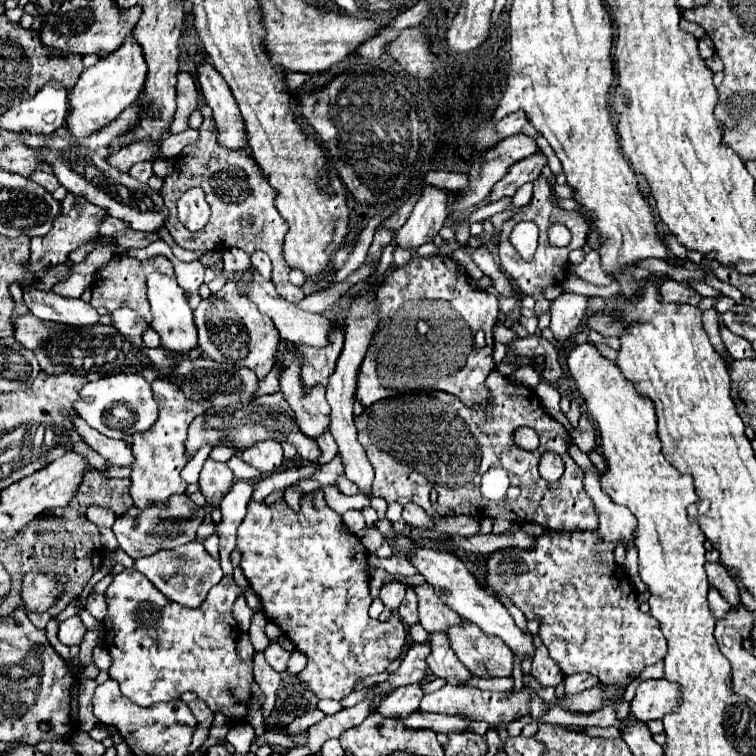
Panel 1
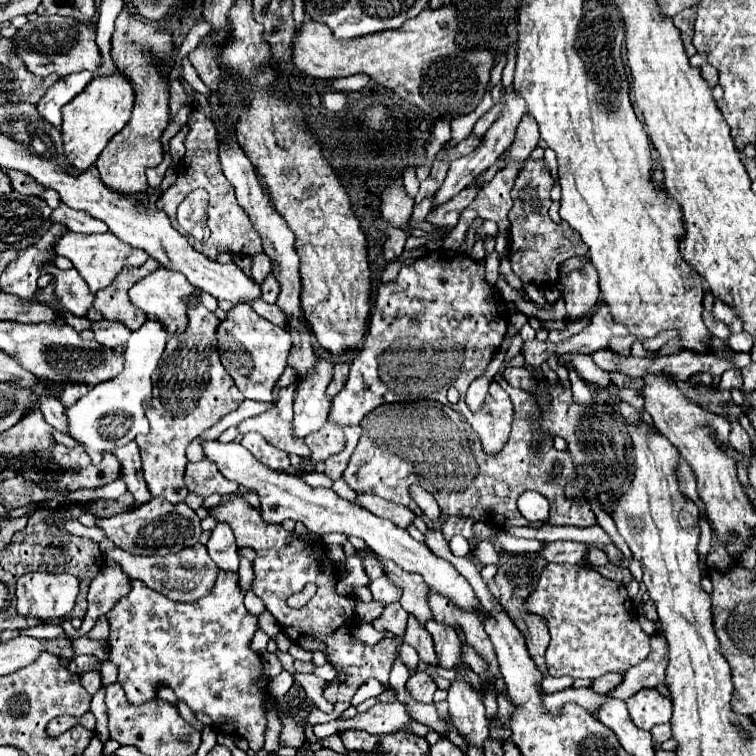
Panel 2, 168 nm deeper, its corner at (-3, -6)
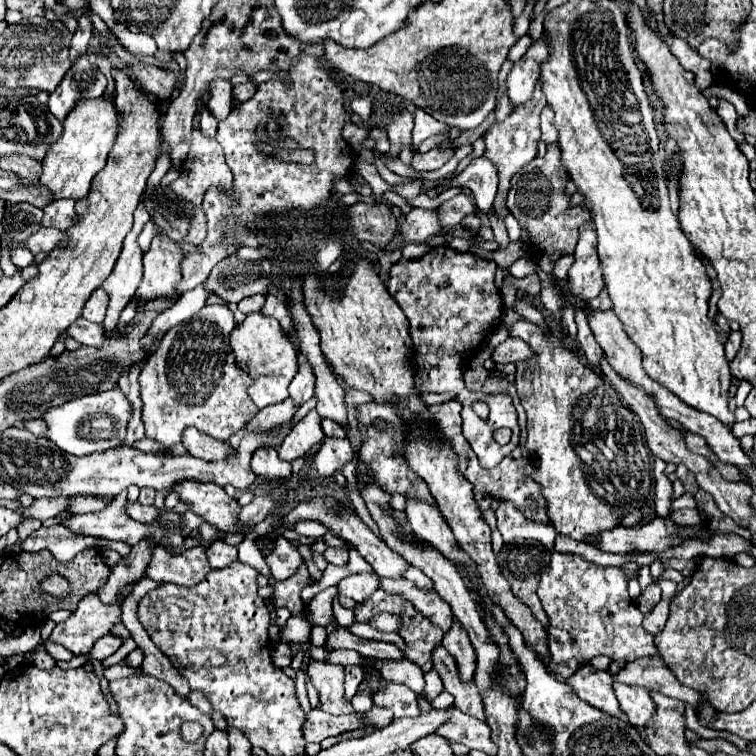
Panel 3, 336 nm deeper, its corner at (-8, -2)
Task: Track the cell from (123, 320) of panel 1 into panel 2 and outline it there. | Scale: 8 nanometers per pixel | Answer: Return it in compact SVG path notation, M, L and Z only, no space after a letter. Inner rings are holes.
M110 320L92 322L90 330L94 332L94 340L102 348L114 348L116 344L126 344L128 336L132 334L130 330L126 330L126 326L122 326L118 322L110 322Z

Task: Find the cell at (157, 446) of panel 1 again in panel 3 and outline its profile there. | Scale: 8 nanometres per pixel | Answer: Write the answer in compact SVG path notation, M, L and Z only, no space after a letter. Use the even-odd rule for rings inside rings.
M223 304L205 306L191 322L171 328L157 344L141 370L141 400L143 424L147 438L153 438L163 448L181 444L183 428L196 427L213 438L229 440L255 414L257 406L247 394L251 376L239 370L231 352L229 334L237 326L233 312Z

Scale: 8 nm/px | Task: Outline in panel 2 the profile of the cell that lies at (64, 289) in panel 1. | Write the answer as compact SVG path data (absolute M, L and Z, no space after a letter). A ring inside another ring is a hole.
M66 232L54 244L54 254L68 258L80 276L86 280L86 284L90 286L92 292L98 292L98 290L106 288L114 280L114 274L118 274L124 266L142 266L148 260L148 254L144 250L138 250L138 248L132 248L132 246L124 244L112 232L106 232L102 236L100 234L94 236L94 234ZM80 264L84 264L84 266L80 266Z

